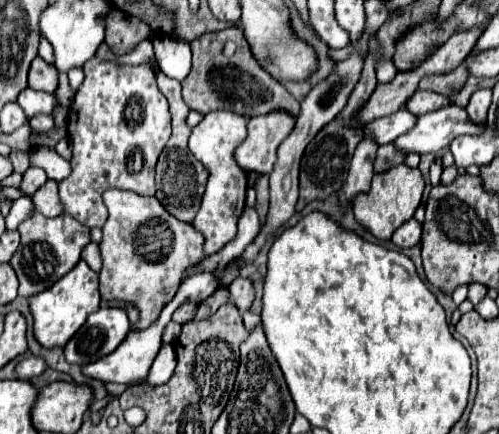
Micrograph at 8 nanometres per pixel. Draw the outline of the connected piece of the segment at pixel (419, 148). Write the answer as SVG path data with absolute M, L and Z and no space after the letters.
M450 103L448 107L420 115L416 125L394 141L394 147L404 155L438 153L464 133L482 133L482 129L470 123L466 109Z

